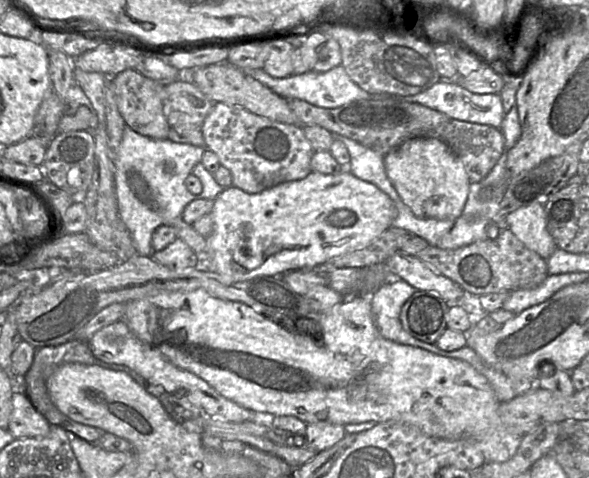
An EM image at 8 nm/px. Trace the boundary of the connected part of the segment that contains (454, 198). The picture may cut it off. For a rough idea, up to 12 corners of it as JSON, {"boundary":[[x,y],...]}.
{"boundary":[[442,140],[384,156],[416,217],[455,221],[471,182]]}

